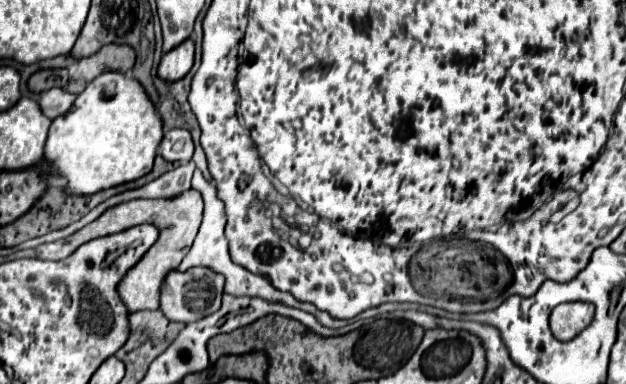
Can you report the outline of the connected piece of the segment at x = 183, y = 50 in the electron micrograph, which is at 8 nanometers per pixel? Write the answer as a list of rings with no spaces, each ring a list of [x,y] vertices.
[[[184,40],[182,44],[178,44],[168,54],[162,56],[158,76],[164,80],[180,80],[190,72],[192,64],[194,64],[194,42]]]

